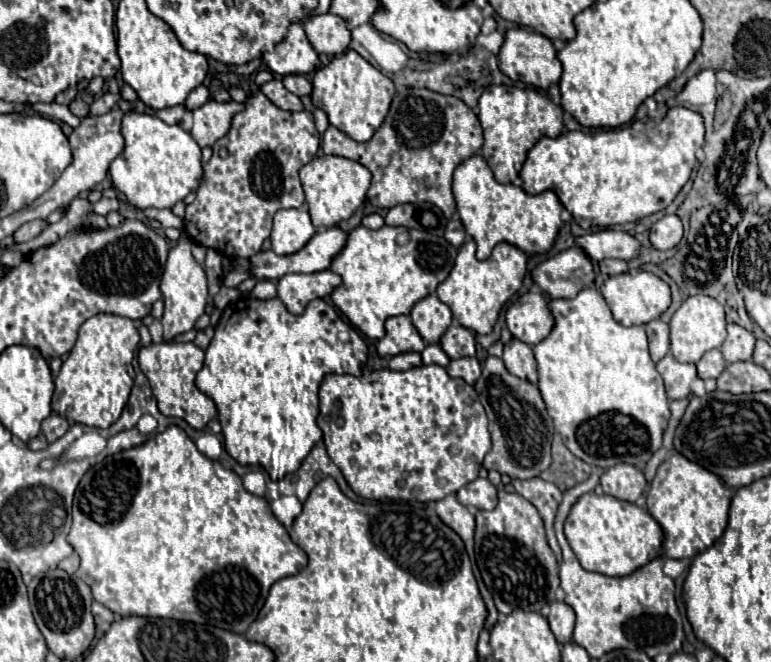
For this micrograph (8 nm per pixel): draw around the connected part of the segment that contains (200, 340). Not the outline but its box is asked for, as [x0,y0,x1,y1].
[194,326,214,350]

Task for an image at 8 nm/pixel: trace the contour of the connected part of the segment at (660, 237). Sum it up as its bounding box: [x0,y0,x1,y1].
[650,214,682,250]

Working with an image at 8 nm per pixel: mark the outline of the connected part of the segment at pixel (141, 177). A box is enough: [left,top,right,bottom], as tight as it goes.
[110,110,200,210]

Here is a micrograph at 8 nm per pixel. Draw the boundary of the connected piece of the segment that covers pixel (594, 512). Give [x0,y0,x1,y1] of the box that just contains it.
[564,494,662,576]

